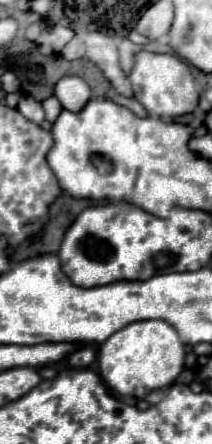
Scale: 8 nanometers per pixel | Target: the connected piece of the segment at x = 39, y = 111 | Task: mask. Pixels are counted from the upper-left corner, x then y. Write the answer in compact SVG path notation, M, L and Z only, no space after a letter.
M23 94L23 96L21 96L21 100L19 100L17 110L19 110L27 120L31 120L31 122L35 122L35 124L41 124L41 122L45 120L43 106L41 106L41 102L39 102L39 100L35 100L33 96Z

